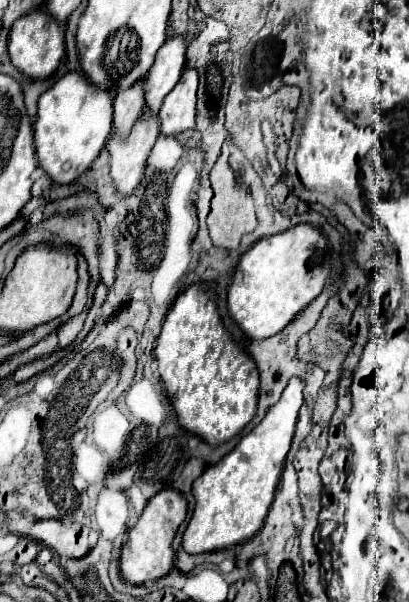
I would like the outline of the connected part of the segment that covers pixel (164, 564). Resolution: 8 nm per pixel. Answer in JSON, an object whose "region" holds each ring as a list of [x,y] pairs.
{"region":[[[165,488],[149,500],[137,524],[129,530],[127,542],[121,550],[121,576],[127,582],[151,584],[173,570],[175,552],[171,548],[171,542],[185,516],[187,516],[187,500],[173,488]]]}

